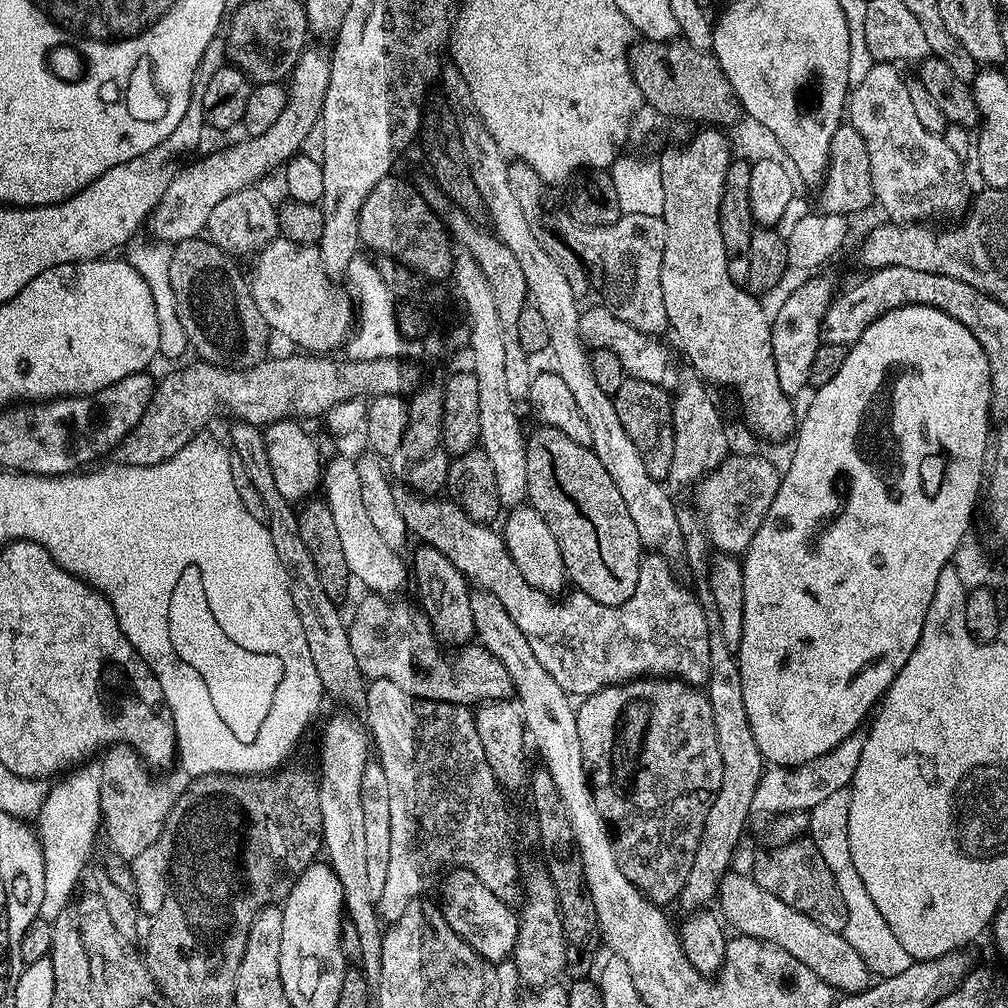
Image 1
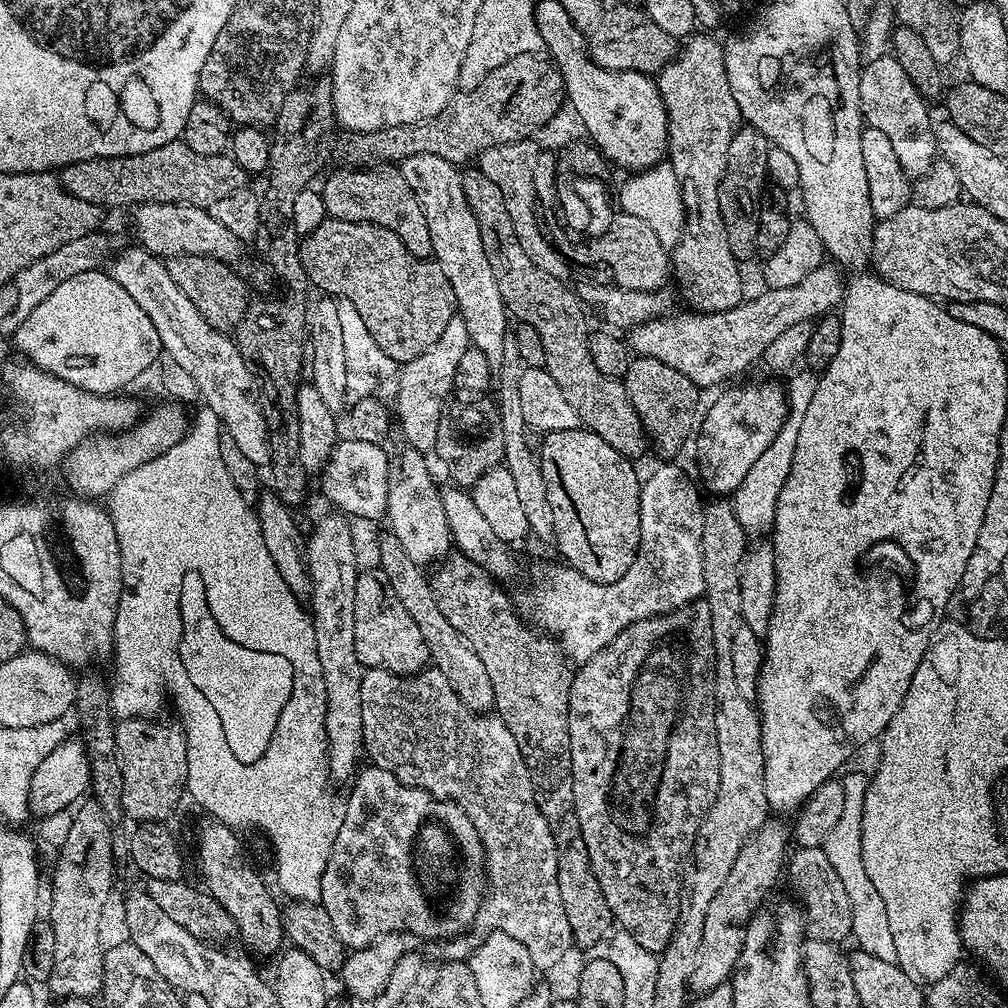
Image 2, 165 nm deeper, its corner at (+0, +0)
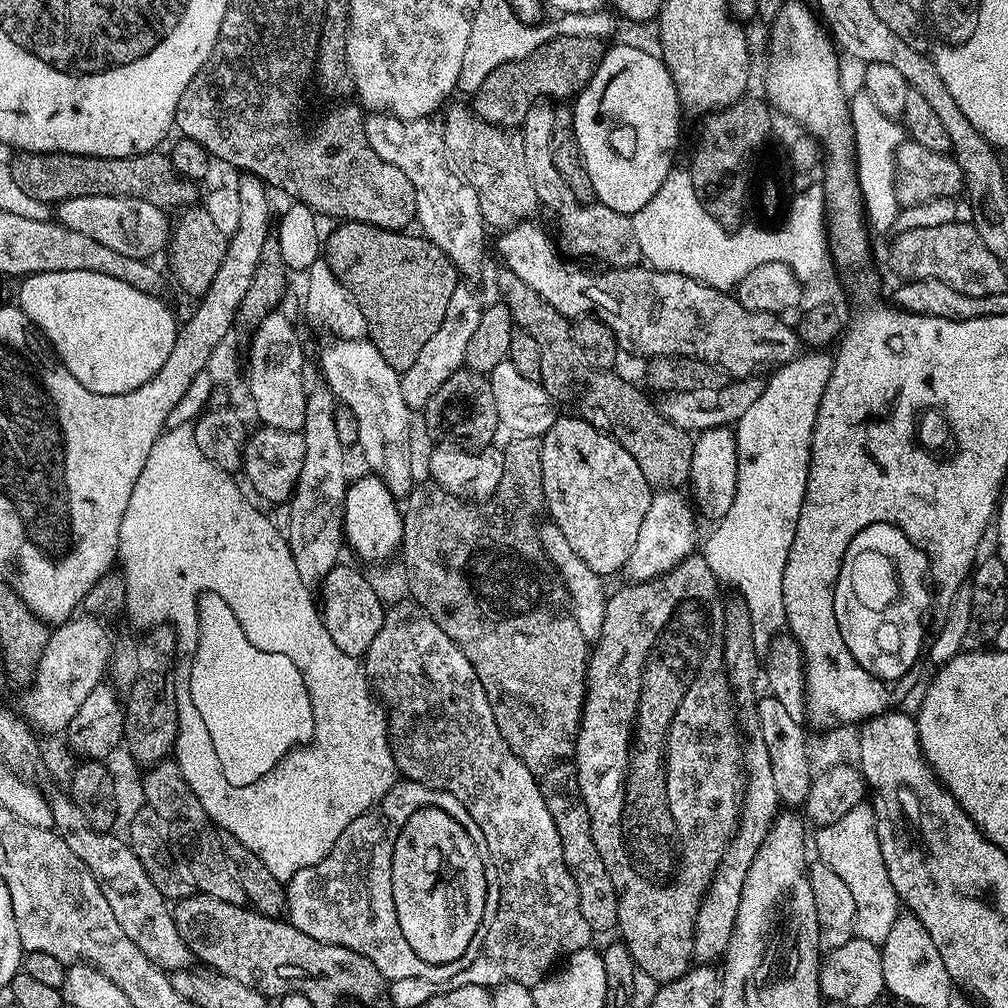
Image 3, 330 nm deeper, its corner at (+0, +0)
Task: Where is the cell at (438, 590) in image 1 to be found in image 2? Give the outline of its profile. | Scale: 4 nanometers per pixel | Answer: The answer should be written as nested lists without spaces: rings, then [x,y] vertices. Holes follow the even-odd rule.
[[[409,447],[403,451],[400,461],[397,464],[395,461],[394,475],[386,484],[386,521],[392,527],[390,535],[402,542],[402,550],[406,550],[416,564],[435,565],[443,561],[453,547],[452,531],[442,506],[442,492],[432,481],[432,472],[424,461],[427,460],[425,453]]]

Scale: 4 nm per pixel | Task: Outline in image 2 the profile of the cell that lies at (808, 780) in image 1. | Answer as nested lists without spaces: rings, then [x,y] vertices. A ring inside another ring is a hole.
[[[769,819],[744,845],[726,882],[722,882],[722,890],[714,894],[710,910],[706,910],[706,926],[702,926],[702,950],[690,985],[693,993],[703,994],[714,990],[735,972],[742,954],[748,921],[765,903],[764,895],[775,886],[776,879],[779,876],[781,879],[786,853],[789,851],[788,844],[790,846],[790,828],[788,824],[779,824],[775,819]]]

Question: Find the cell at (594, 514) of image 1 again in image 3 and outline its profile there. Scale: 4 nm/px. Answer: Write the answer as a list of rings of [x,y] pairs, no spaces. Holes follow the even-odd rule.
[[[575,414],[564,415],[556,419],[554,426],[550,426],[550,430],[540,441],[540,461],[542,462],[540,485],[544,487],[546,512],[551,523],[556,524],[558,530],[562,530],[562,534],[566,534],[566,542],[570,542],[570,550],[574,550],[578,554],[578,558],[582,558],[582,562],[586,562],[586,566],[590,566],[590,570],[594,570],[602,577],[611,578],[619,568],[621,571],[628,563],[630,554],[634,550],[634,542],[638,542],[638,530],[642,530],[642,520],[646,518],[646,510],[650,510],[654,490],[646,482],[646,474],[642,474],[642,466],[638,466],[638,462],[634,462],[634,458],[630,454],[626,454],[624,447],[613,436],[606,432],[599,432],[590,422],[580,419]]]

